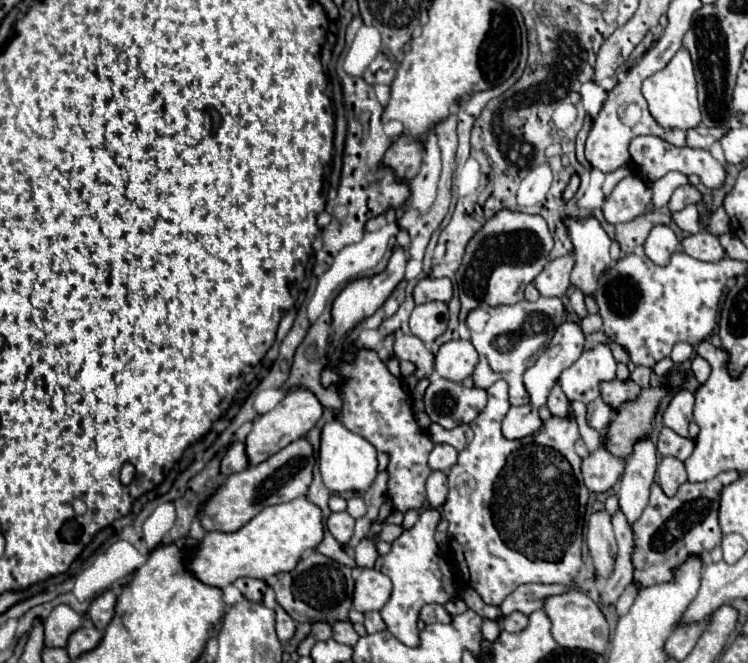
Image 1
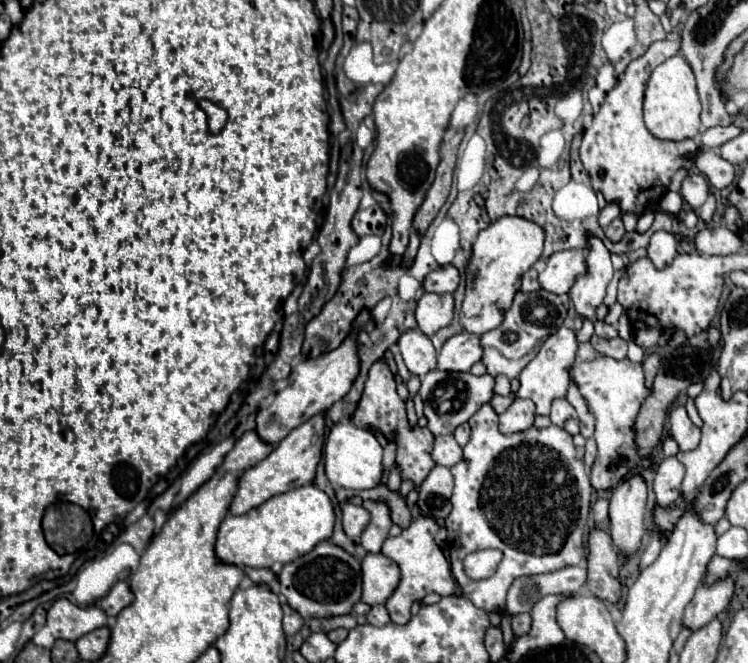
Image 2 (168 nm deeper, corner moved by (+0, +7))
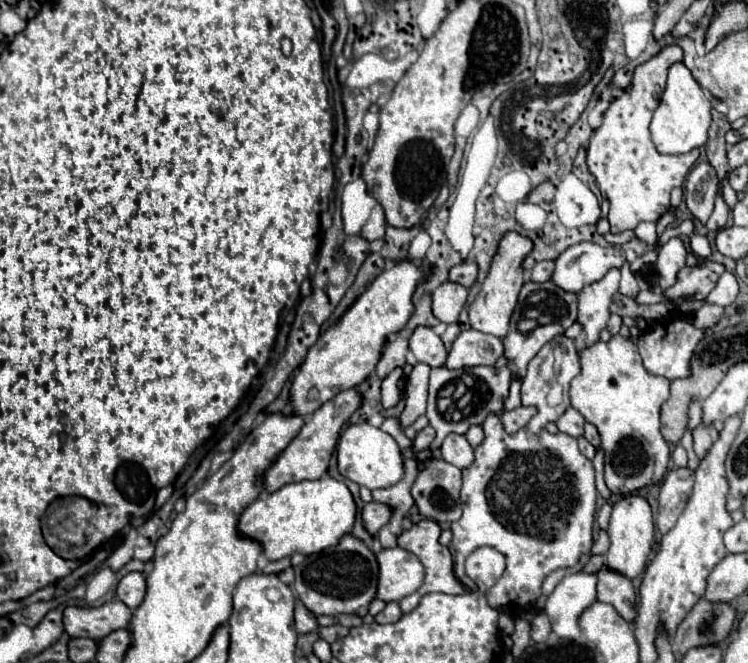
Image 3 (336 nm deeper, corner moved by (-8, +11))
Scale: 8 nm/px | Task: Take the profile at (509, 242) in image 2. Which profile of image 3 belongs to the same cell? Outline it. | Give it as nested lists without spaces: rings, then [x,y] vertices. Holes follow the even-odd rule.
[[[506,233],[504,239],[500,241],[500,249],[492,261],[492,267],[490,267],[490,273],[476,297],[476,301],[470,305],[468,313],[470,313],[470,325],[482,333],[488,333],[488,335],[494,335],[494,337],[500,337],[504,339],[506,333],[508,333],[508,323],[510,323],[510,315],[516,307],[516,301],[518,301],[518,293],[522,289],[522,275],[524,275],[524,269],[522,269],[522,259],[524,255],[528,255],[532,251],[532,241],[528,241],[528,237],[522,237],[518,233]]]

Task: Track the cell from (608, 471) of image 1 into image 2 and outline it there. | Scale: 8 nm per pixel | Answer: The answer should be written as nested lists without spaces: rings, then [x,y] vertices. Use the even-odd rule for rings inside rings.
[[[580,343],[574,363],[574,381],[582,393],[582,397],[588,401],[588,407],[592,415],[596,417],[596,445],[598,445],[598,457],[590,471],[590,481],[594,489],[612,489],[620,481],[632,475],[636,465],[650,465],[648,459],[642,459],[636,455],[634,445],[634,419],[638,415],[638,409],[642,401],[648,397],[650,389],[644,381],[644,369],[640,363],[632,363],[628,359],[616,361],[612,357],[600,355],[590,343]]]

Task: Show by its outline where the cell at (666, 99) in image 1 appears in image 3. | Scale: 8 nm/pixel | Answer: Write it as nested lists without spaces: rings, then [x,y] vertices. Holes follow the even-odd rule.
[[[676,63],[668,71],[668,83],[662,93],[660,105],[654,111],[650,133],[656,149],[664,155],[684,155],[692,149],[704,147],[708,141],[708,129],[712,123],[712,105],[710,99],[704,97],[702,87],[684,67],[684,63]]]

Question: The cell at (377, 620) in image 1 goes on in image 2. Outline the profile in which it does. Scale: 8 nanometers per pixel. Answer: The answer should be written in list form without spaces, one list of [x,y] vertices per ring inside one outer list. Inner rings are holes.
[[[374,605],[366,617],[368,617],[368,623],[378,625],[378,627],[382,627],[382,625],[386,625],[386,623],[390,621],[388,611],[386,611],[386,607],[384,607],[384,605]]]

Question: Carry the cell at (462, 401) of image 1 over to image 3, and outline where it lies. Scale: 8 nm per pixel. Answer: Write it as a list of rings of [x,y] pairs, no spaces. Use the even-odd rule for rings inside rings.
[[[436,367],[430,373],[430,397],[426,417],[436,431],[436,439],[432,449],[436,449],[446,435],[460,433],[464,435],[470,425],[482,425],[484,419],[494,413],[504,411],[504,401],[508,397],[508,389],[512,383],[512,373],[508,367],[468,367],[450,371],[446,367]]]

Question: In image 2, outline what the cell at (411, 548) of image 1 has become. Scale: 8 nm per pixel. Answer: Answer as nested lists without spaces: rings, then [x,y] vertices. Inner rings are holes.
[[[418,515],[416,519],[412,519],[410,527],[402,529],[402,533],[398,537],[388,537],[382,545],[382,555],[390,557],[394,563],[398,563],[400,575],[402,575],[396,591],[386,601],[386,609],[390,613],[390,619],[396,625],[406,625],[410,621],[410,617],[412,617],[410,607],[414,601],[424,599],[424,595],[428,595],[428,593],[438,593],[442,597],[452,595],[456,589],[456,581],[450,573],[450,563],[444,557],[442,549],[434,541],[436,531],[438,531],[438,523],[434,517]]]

